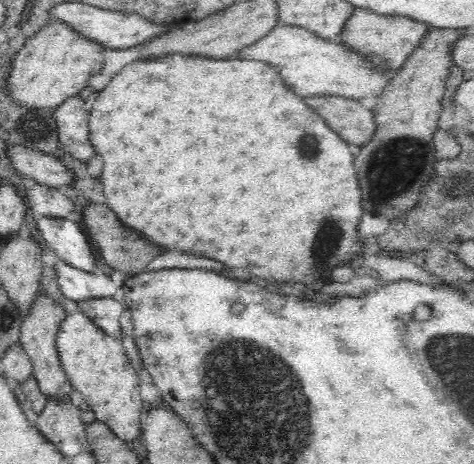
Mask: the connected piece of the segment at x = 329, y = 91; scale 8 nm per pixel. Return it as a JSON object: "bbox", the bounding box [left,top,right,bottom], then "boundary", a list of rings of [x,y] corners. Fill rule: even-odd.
{"bbox":[235,24,391,99],"boundary":[[[278,24],[267,36],[260,38],[257,42],[251,44],[251,46],[245,46],[243,50],[239,50],[235,57],[269,63],[271,67],[277,69],[279,77],[285,80],[285,84],[287,84],[297,96],[303,96],[303,98],[315,95],[337,95],[344,96],[345,98],[361,99],[369,96],[369,94],[377,97],[381,94],[383,86],[387,84],[388,79],[391,77],[384,74],[385,72],[375,71],[375,69],[369,67],[369,63],[367,63],[361,55],[349,51],[349,49],[343,47],[341,43],[323,40],[311,33],[309,29],[304,29],[299,26]]]}

